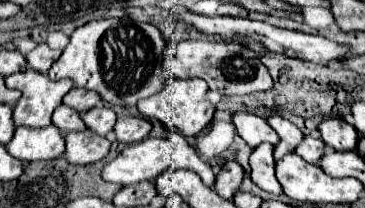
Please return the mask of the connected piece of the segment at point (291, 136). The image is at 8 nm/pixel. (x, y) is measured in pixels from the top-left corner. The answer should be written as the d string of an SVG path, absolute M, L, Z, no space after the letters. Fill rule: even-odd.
M270 115L266 121L280 137L280 141L274 145L274 159L282 159L286 153L292 153L296 149L296 145L304 139L302 131L280 115Z

